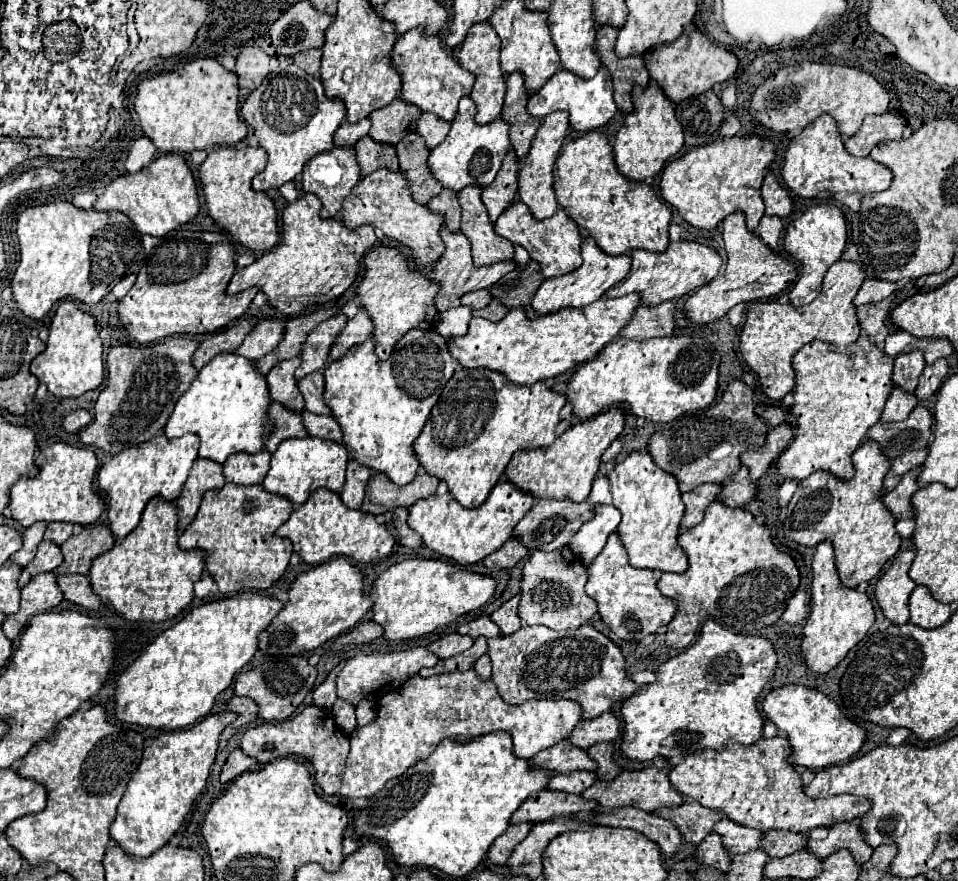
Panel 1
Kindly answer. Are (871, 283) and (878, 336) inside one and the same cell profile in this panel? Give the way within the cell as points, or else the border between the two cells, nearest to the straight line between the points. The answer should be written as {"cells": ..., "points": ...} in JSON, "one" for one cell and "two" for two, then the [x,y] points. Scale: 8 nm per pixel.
{"cells":"two","points":[[857,307],[860,307],[864,304],[881,302],[882,300],[889,298],[893,293],[897,292]]}

